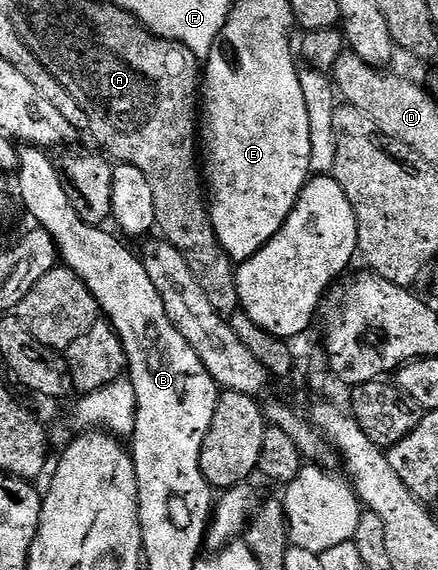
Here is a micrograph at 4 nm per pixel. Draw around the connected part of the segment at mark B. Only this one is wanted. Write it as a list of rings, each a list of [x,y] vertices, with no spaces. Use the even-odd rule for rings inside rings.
[[[24,145],[19,148],[17,161],[19,163],[18,176],[20,175],[20,199],[24,202],[25,209],[37,219],[35,222],[52,235],[63,266],[69,267],[73,273],[87,285],[90,293],[95,297],[101,312],[103,312],[108,322],[111,323],[113,329],[118,333],[118,337],[124,346],[124,352],[128,358],[126,375],[127,378],[132,381],[134,393],[137,395],[136,424],[130,436],[130,454],[132,464],[136,470],[136,480],[138,481],[138,509],[140,510],[140,519],[200,519],[200,523],[209,521],[210,514],[214,509],[214,488],[209,485],[206,477],[202,473],[202,469],[200,468],[200,453],[202,451],[202,441],[206,441],[206,433],[210,429],[210,421],[214,419],[214,409],[222,394],[221,388],[216,386],[216,383],[210,377],[210,373],[206,373],[206,365],[200,360],[198,353],[194,353],[194,349],[188,344],[186,337],[182,337],[182,333],[178,333],[178,329],[172,323],[172,318],[166,313],[166,305],[162,305],[162,297],[158,297],[158,289],[154,289],[154,281],[150,281],[150,273],[146,273],[141,256],[137,254],[137,252],[135,255],[126,244],[119,243],[119,241],[108,232],[108,229],[105,229],[103,226],[91,227],[83,223],[82,219],[75,213],[73,206],[70,205],[70,198],[66,195],[66,188],[64,187],[61,172],[58,170],[57,164],[55,162],[52,164],[52,159],[48,155],[51,154],[42,147]]]

